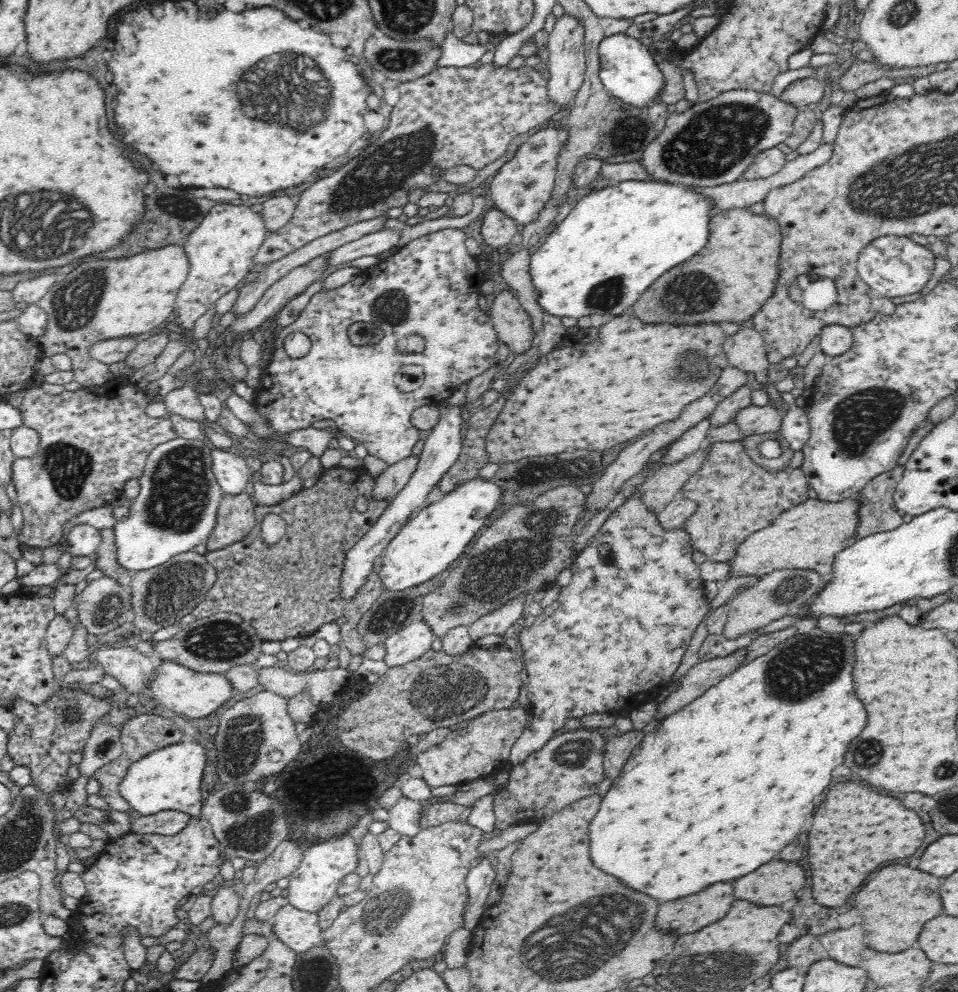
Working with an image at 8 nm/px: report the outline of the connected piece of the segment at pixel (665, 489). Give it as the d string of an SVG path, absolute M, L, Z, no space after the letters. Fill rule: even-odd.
M705 444L702 449L691 453L688 458L656 470L656 474L649 476L640 487L639 496L643 504L656 516L662 512L664 506L672 502L682 486L702 468L708 458L710 447L710 444Z

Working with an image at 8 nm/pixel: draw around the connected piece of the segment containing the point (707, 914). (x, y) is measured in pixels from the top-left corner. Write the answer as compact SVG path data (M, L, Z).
M720 882L704 888L696 896L684 896L680 900L664 902L658 910L659 930L687 935L698 932L726 916L734 902L734 888L730 882Z

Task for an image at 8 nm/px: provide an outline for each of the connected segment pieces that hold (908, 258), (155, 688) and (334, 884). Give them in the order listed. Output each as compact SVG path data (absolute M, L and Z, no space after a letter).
M888 235L875 238L862 250L855 268L862 282L882 296L896 298L920 292L934 272L934 254L929 246L920 245L906 236Z
M166 659L160 660L155 677L147 684L145 690L147 695L162 706L188 718L202 718L206 714L212 714L235 693L230 681L222 673L201 673Z
M350 831L311 844L303 852L300 866L288 876L290 880L288 902L306 912L317 913L322 910L338 894L337 888L341 880L347 874L354 873L359 857L361 857L361 853L358 851L358 844L354 843L354 836L350 834Z

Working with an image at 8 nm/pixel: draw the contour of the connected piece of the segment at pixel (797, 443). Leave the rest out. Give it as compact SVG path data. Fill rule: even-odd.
M780 392L780 395L790 408L784 412L779 432L788 442L790 449L800 452L811 435L808 415L795 403L790 392Z

